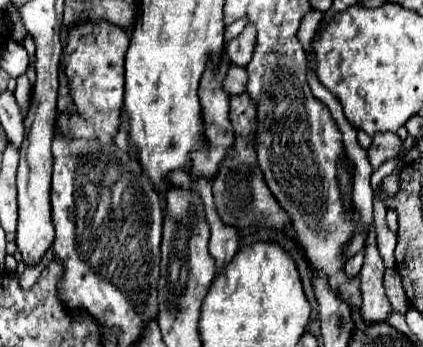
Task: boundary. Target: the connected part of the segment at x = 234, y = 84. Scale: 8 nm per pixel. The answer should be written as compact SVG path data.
M232 64L230 72L228 72L228 78L226 78L226 82L224 82L224 84L226 84L226 90L228 90L232 96L242 94L242 92L246 90L246 82L248 82L246 70L240 68L240 66L236 66L236 64Z

